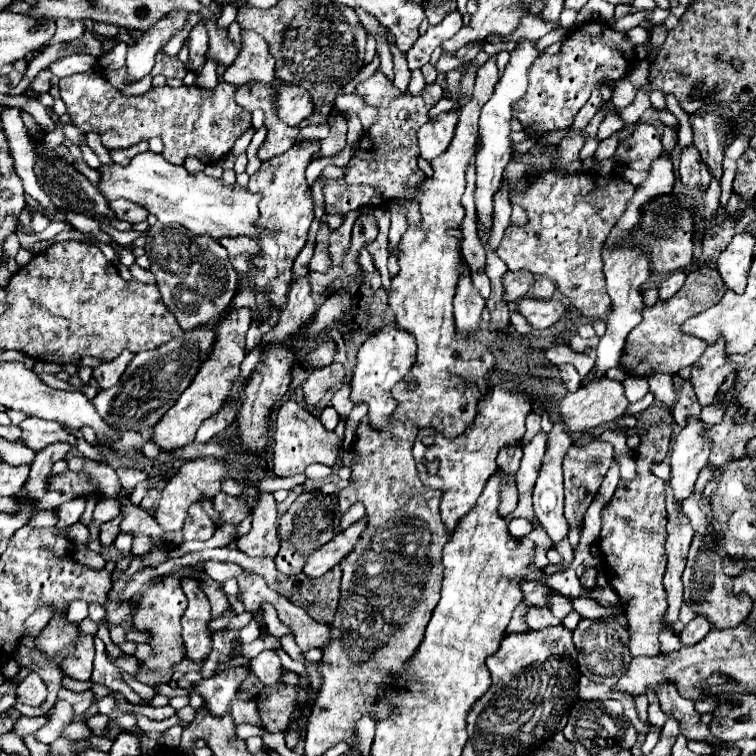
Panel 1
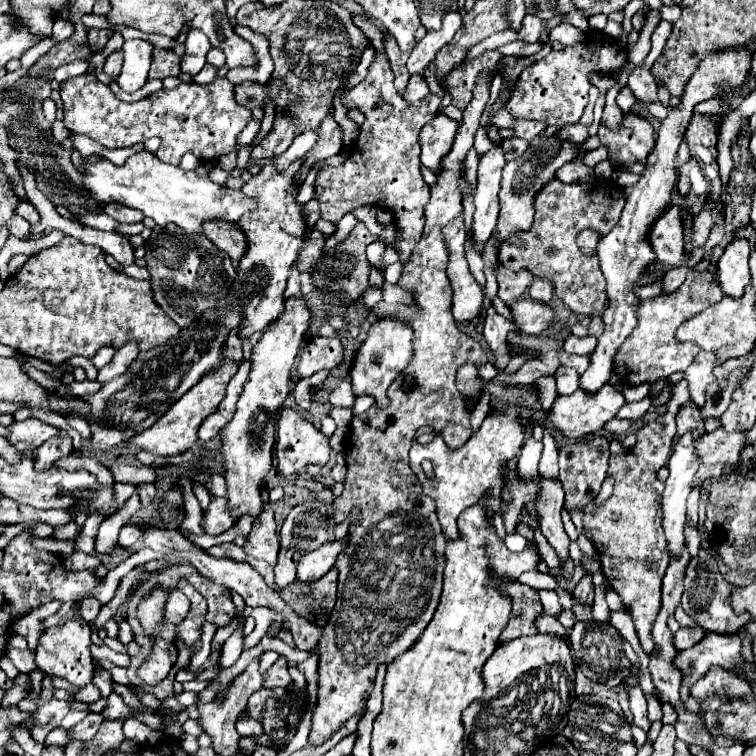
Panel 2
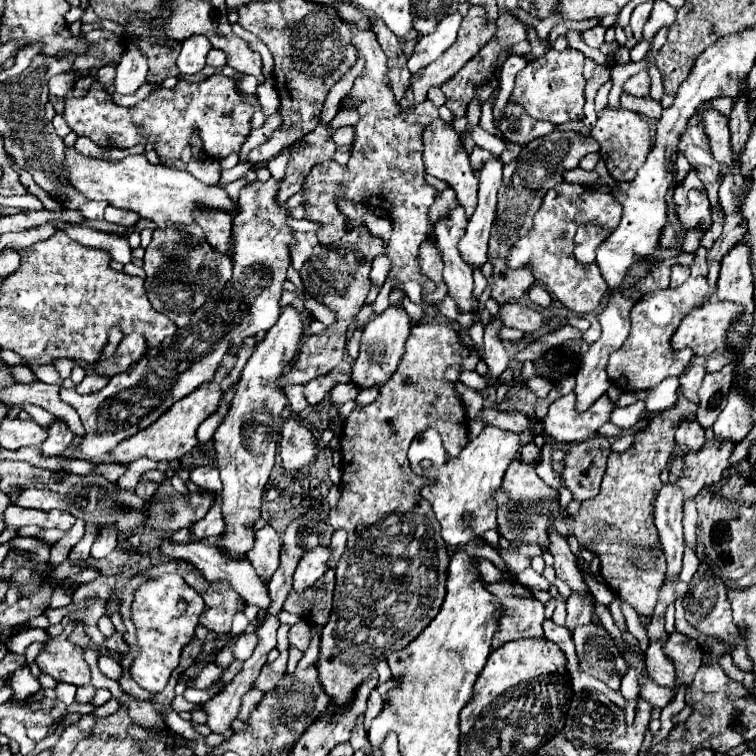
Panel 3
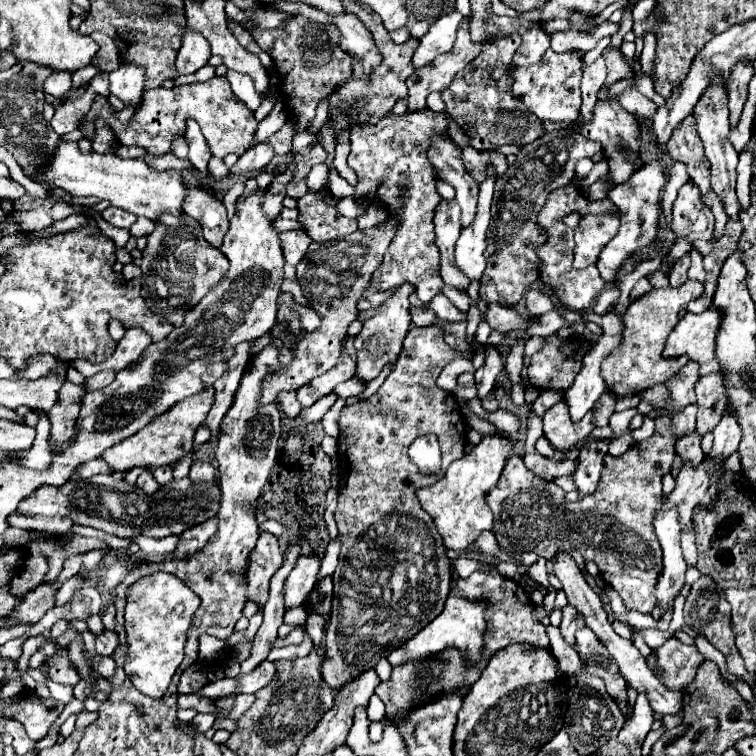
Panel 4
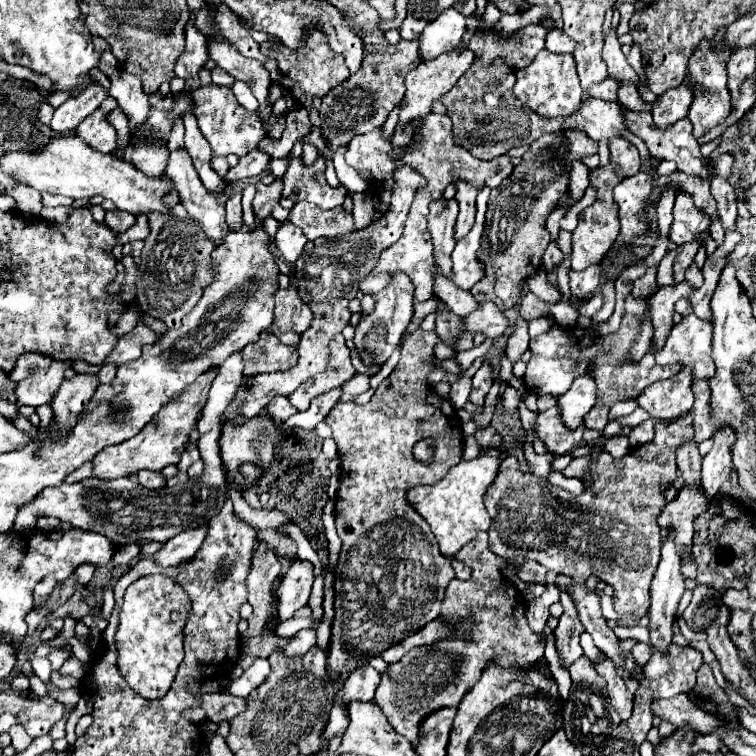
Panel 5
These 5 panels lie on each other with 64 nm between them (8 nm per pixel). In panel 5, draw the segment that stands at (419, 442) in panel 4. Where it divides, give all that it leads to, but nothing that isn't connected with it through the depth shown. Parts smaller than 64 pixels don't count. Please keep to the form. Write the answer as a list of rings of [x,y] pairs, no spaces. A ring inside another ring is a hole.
[[[420,440],[414,448],[414,456],[416,456],[416,460],[420,460],[424,464],[430,464],[432,462],[432,444],[430,444],[430,440]]]

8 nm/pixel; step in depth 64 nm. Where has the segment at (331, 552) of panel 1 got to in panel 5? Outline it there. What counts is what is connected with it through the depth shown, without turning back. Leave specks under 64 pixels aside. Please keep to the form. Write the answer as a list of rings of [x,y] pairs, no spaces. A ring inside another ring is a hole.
[[[296,560],[290,570],[284,574],[282,584],[278,588],[278,616],[280,620],[288,620],[294,612],[306,606],[310,590],[314,582],[314,566],[308,560]]]

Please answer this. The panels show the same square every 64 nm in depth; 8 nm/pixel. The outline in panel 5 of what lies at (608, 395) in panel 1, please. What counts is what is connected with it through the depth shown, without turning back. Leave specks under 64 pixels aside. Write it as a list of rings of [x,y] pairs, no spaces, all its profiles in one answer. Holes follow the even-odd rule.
[[[548,408],[546,412],[538,414],[538,438],[542,438],[548,446],[550,454],[568,454],[574,446],[582,442],[586,426],[578,426],[568,430],[560,416],[560,408]]]

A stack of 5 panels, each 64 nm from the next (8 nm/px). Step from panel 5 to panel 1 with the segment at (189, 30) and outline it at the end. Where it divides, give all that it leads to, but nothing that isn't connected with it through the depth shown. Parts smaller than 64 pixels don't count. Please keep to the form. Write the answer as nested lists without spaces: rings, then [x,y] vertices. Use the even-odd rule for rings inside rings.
[[[196,24],[190,32],[190,62],[188,62],[188,70],[198,72],[204,66],[204,56],[208,50],[208,28],[206,24]]]

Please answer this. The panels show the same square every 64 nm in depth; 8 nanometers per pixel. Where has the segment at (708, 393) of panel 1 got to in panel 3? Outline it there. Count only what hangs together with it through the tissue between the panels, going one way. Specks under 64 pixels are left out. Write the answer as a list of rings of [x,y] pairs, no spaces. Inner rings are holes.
[[[694,356],[690,366],[684,370],[684,374],[680,374],[680,386],[682,386],[682,392],[688,400],[692,400],[694,404],[700,402],[698,398],[698,390],[700,390],[700,384],[704,382],[704,376],[706,376],[706,368],[704,368],[706,360],[704,356]]]

